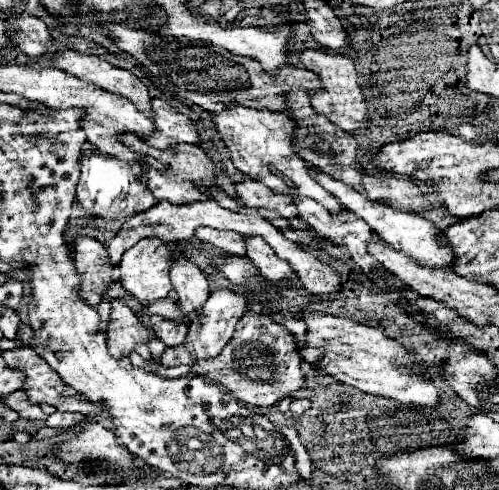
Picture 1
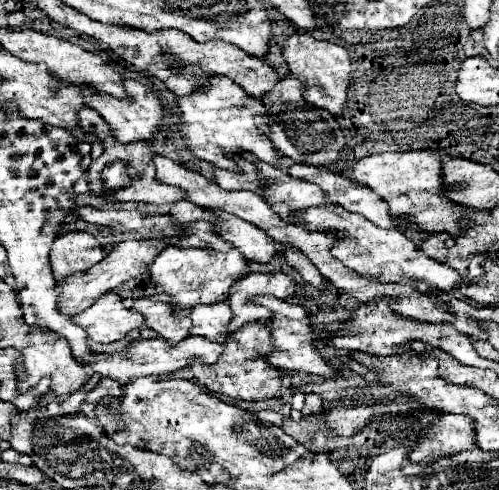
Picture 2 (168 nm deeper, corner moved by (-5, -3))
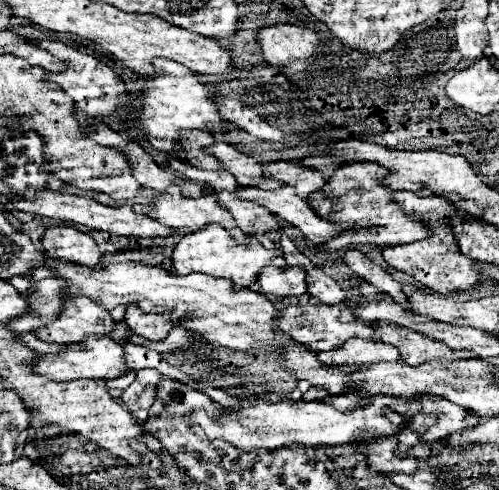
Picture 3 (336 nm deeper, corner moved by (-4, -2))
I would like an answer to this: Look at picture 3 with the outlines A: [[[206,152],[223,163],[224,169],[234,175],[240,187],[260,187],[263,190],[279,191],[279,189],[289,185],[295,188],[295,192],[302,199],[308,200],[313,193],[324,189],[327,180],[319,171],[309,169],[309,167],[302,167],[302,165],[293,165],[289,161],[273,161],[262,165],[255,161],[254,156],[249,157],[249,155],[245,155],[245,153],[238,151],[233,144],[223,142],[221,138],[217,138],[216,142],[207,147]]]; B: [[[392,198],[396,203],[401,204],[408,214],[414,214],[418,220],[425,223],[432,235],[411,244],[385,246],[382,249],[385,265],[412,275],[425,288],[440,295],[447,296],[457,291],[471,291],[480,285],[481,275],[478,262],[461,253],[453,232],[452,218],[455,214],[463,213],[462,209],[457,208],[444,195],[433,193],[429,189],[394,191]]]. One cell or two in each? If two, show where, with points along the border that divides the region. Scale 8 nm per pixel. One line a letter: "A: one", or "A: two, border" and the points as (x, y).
A: two, border (264, 165), (262, 172), (267, 177), (277, 178), (286, 184)
B: one

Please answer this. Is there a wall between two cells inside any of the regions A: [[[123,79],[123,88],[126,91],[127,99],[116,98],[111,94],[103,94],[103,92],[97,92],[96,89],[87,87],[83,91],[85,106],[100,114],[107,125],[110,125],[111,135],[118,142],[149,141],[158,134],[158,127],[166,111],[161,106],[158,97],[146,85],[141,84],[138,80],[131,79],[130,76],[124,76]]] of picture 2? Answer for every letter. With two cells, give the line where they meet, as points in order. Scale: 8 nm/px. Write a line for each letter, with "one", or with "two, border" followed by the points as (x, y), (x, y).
A: one

